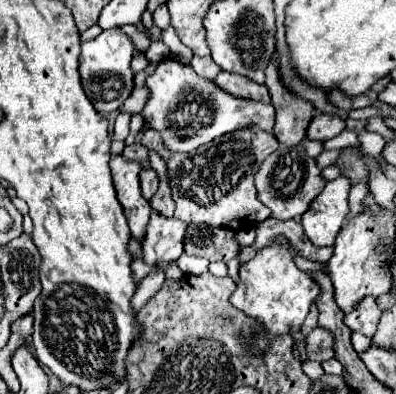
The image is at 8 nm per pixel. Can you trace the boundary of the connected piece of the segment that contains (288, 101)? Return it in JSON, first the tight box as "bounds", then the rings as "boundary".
{"bounds":[267,62,315,146],"boundary":[[[275,62],[267,66],[267,88],[271,92],[273,106],[277,110],[277,122],[273,128],[273,136],[279,140],[283,146],[297,146],[305,138],[305,130],[313,118],[315,108],[293,96],[281,82],[279,82],[279,72]]]}

